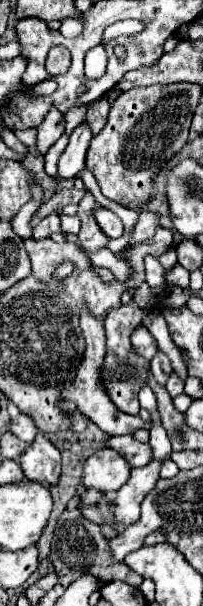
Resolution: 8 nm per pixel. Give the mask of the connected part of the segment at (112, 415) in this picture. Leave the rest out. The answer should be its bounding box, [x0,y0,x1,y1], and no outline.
[63,312,151,434]

